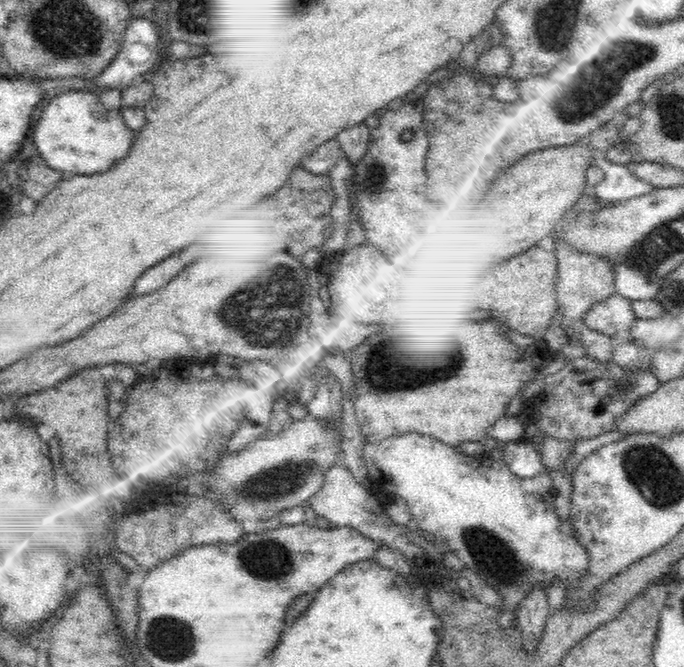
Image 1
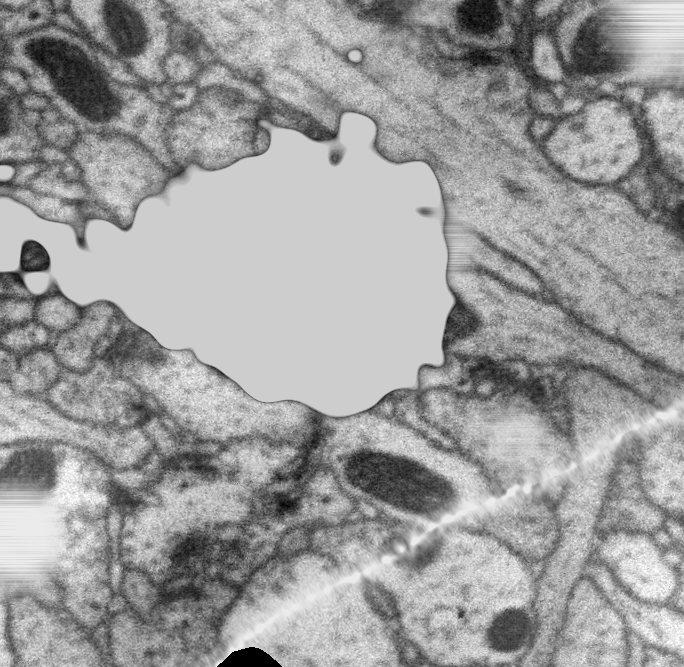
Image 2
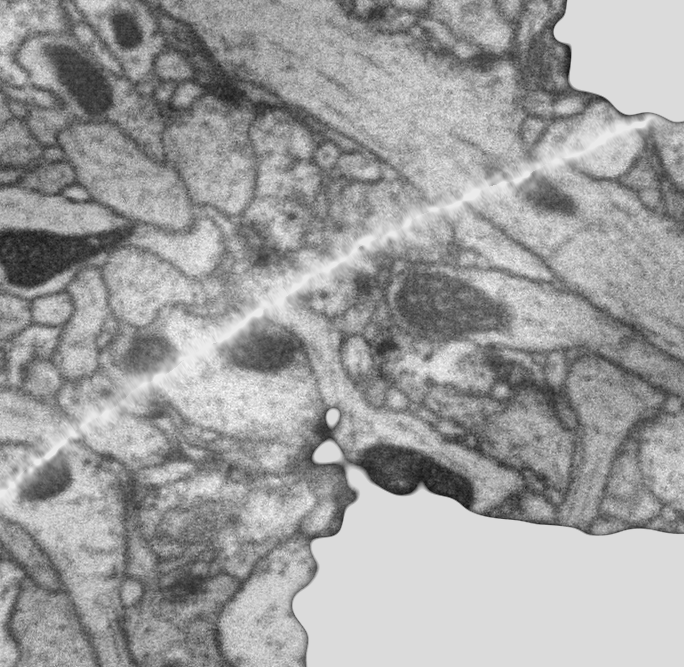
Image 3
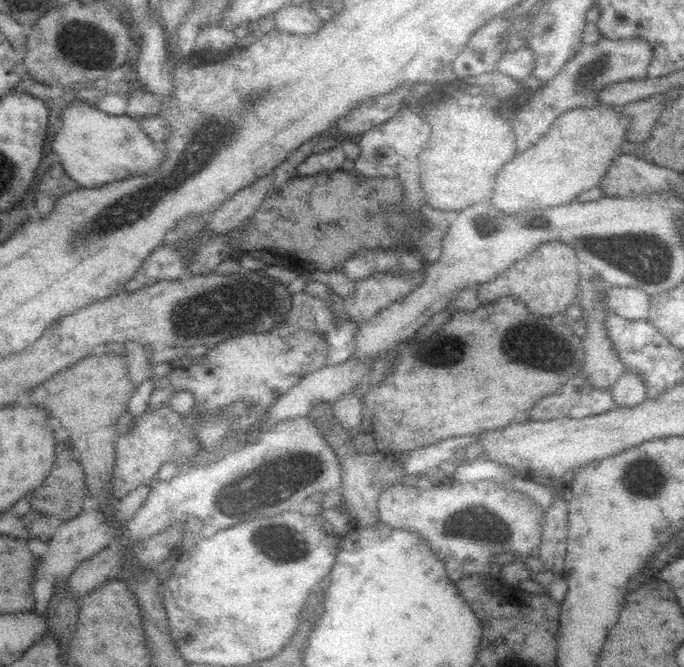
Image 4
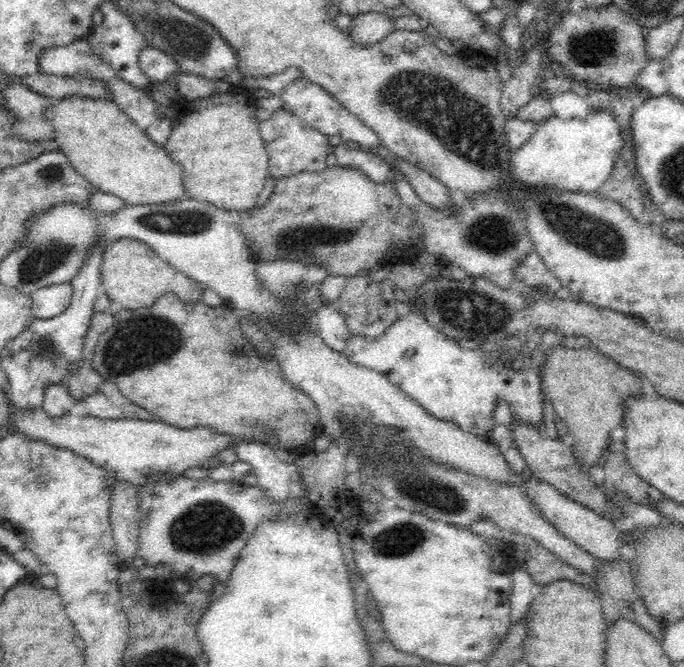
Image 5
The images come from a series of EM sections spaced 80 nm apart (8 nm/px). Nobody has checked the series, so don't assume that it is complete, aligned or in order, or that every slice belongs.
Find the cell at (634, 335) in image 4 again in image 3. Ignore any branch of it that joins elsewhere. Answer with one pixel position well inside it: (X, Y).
(34, 342)

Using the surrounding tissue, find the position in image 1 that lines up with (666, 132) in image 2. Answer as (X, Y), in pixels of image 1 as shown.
(17, 124)

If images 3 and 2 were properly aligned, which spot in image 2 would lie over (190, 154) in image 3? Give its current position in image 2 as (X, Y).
(191, 154)

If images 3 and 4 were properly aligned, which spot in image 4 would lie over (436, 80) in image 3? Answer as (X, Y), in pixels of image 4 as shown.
(241, 77)

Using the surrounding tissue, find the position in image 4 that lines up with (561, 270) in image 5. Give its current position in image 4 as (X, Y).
(122, 270)

